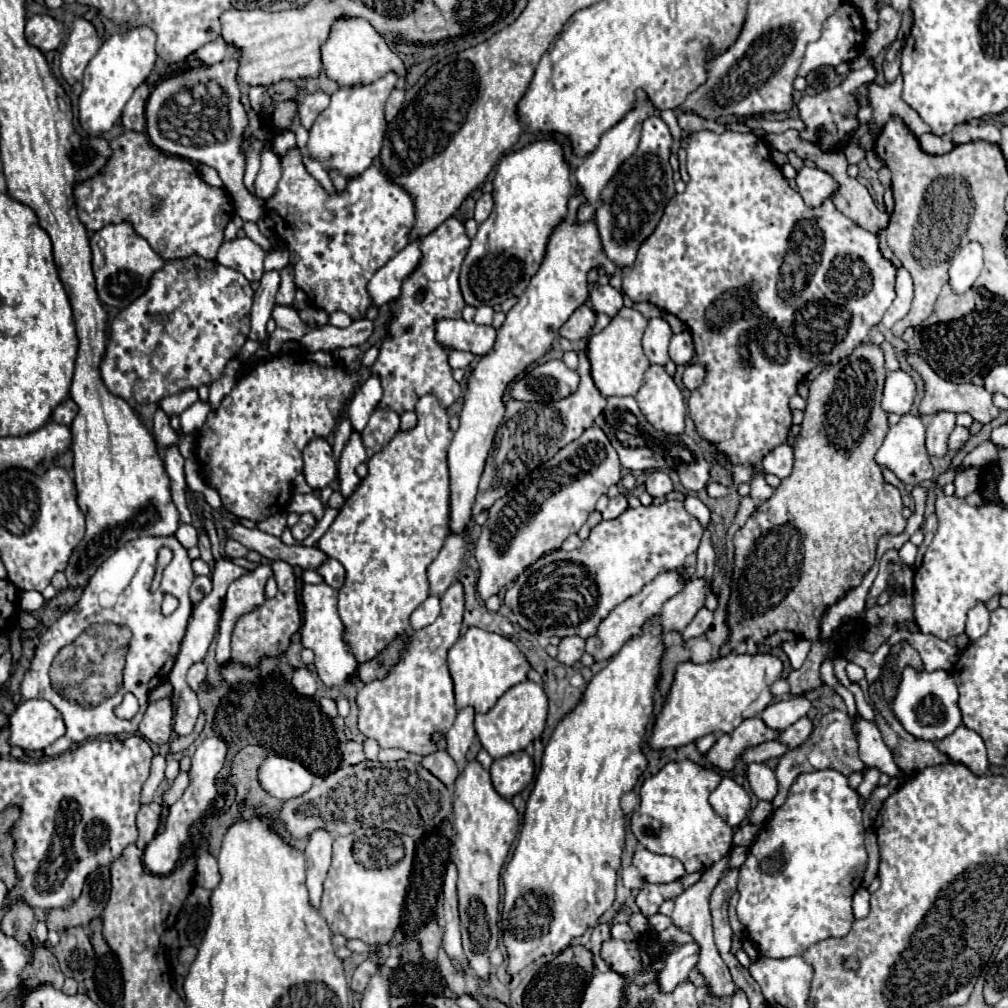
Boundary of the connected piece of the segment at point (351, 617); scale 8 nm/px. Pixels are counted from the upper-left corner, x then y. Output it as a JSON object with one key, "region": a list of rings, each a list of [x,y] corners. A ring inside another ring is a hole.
{"region":[[[424,395],[416,403],[418,425],[412,431],[398,431],[396,437],[368,459],[368,477],[362,479],[360,487],[346,499],[338,517],[320,537],[318,547],[338,559],[346,569],[346,581],[338,591],[338,613],[344,623],[344,641],[358,665],[378,657],[398,635],[410,629],[412,611],[428,597],[428,575],[426,569],[438,555],[448,537],[448,463],[446,453],[452,441],[448,427],[448,413],[442,409],[434,395]]]}

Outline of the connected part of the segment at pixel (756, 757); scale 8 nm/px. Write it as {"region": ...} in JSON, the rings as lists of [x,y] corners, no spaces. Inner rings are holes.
{"region":[[[776,739],[776,741],[766,741],[766,743],[760,743],[760,745],[748,747],[748,749],[740,755],[740,759],[742,759],[746,765],[750,765],[750,763],[764,763],[764,761],[768,761],[768,759],[782,757],[786,751],[788,751],[788,747]]]}

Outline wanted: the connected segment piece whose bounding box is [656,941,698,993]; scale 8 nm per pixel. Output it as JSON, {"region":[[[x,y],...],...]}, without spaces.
{"region":[[[694,941],[680,947],[678,951],[668,953],[664,969],[658,973],[658,979],[656,979],[660,991],[664,993],[674,991],[678,983],[686,981],[688,973],[696,967],[696,963],[698,963],[698,945]]]}

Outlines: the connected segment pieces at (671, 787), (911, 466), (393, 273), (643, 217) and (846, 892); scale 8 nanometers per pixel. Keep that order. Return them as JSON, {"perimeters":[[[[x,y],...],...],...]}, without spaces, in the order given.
{"perimeters":[[[[690,759],[670,761],[656,775],[646,779],[640,791],[640,805],[632,813],[632,833],[652,853],[670,855],[682,861],[688,873],[702,871],[726,857],[732,845],[732,827],[710,807],[708,795],[718,787],[722,775]]],[[[906,413],[896,425],[890,425],[884,443],[876,453],[876,463],[880,467],[888,467],[906,485],[920,485],[922,481],[928,481],[934,477],[930,457],[924,447],[924,423],[918,415]]],[[[412,241],[382,269],[378,269],[370,279],[370,283],[366,285],[372,305],[380,307],[394,301],[400,295],[402,281],[418,267],[418,263],[420,263],[420,249],[418,243]]],[[[648,117],[642,125],[642,137],[636,153],[622,163],[614,179],[602,191],[602,207],[598,207],[594,221],[600,231],[602,249],[616,267],[632,267],[638,247],[654,233],[666,203],[674,197],[672,167],[668,163],[672,135],[660,117]]],[[[824,769],[824,771],[812,771],[812,773],[802,773],[798,775],[798,779],[792,783],[792,787],[788,789],[788,797],[782,803],[782,807],[776,807],[770,821],[760,829],[756,843],[748,849],[748,859],[746,863],[740,867],[740,879],[738,879],[738,905],[736,905],[736,913],[740,923],[746,929],[748,939],[758,947],[758,953],[764,957],[772,957],[772,959],[782,959],[782,957],[794,957],[794,955],[802,955],[810,945],[830,939],[830,937],[846,937],[852,923],[856,921],[852,915],[852,895],[856,893],[856,889],[862,885],[862,877],[864,877],[864,869],[866,869],[866,847],[864,847],[864,825],[862,825],[862,801],[856,789],[852,789],[848,785],[848,777],[844,777],[842,773],[834,771],[834,769]]]]}

